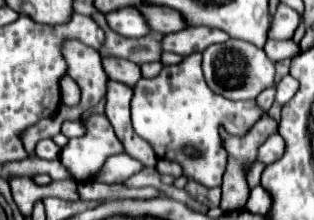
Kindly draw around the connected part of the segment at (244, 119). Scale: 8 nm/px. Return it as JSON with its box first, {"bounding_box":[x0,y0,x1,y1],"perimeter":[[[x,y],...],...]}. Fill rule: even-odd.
{"bounding_box":[132,54,264,188],"perimeter":[[[190,54],[186,56],[180,64],[172,64],[172,66],[164,66],[162,72],[152,78],[152,80],[138,80],[138,84],[134,86],[134,98],[132,98],[132,126],[136,130],[138,136],[142,136],[144,140],[148,140],[156,152],[158,158],[166,158],[172,162],[178,162],[182,166],[182,174],[190,180],[200,182],[206,188],[214,188],[222,184],[222,176],[226,172],[226,162],[228,162],[228,154],[224,148],[224,142],[220,138],[218,126],[224,126],[224,130],[232,136],[242,136],[246,134],[264,114],[262,108],[256,104],[256,100],[244,100],[244,102],[232,102],[222,98],[220,94],[214,94],[208,86],[206,80],[202,76],[202,54]],[[184,146],[192,146],[200,152],[198,158],[188,158],[182,154]]]}

